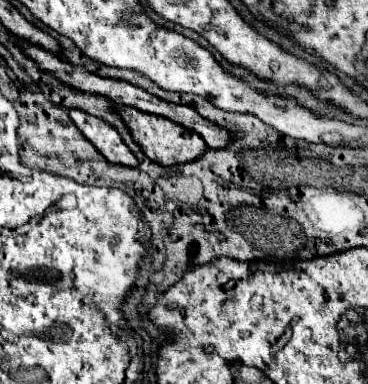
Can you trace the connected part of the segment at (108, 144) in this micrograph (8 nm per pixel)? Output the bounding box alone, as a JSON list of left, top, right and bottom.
[68,111,138,167]

